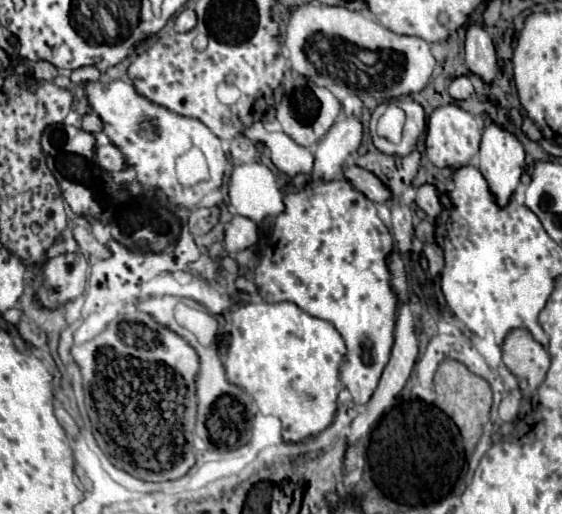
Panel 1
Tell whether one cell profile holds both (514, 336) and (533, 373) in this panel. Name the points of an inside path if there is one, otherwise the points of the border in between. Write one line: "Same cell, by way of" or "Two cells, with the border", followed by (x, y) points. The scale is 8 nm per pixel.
Same cell, by way of (531, 368)

